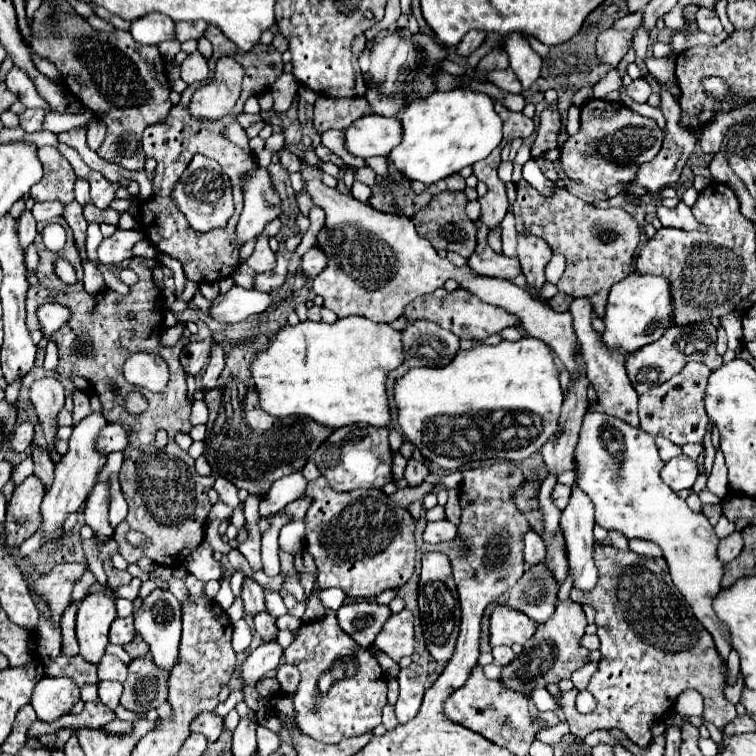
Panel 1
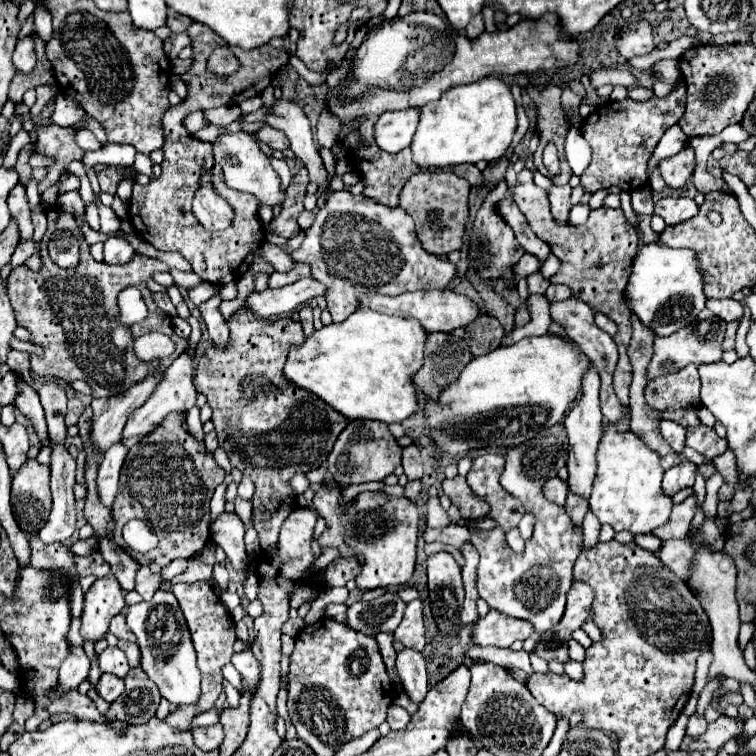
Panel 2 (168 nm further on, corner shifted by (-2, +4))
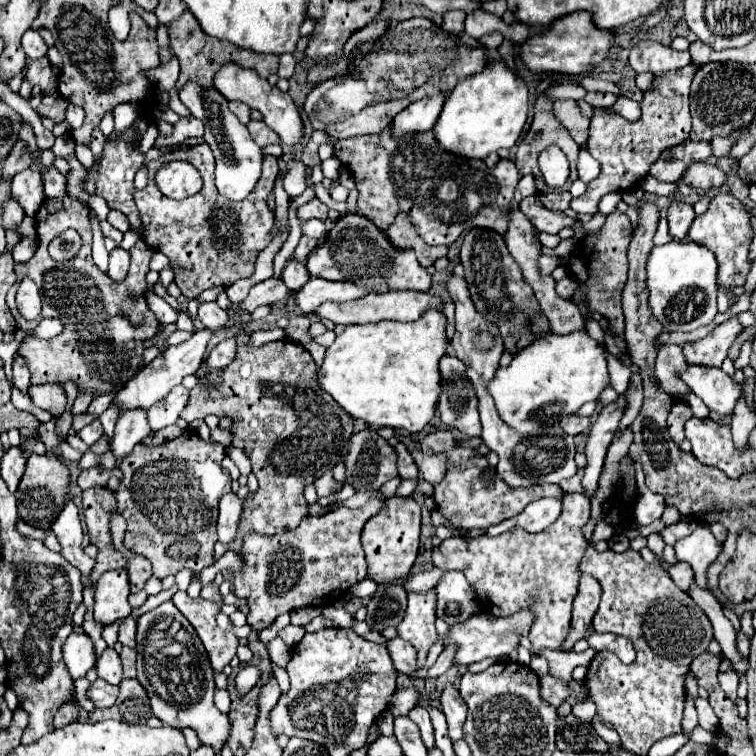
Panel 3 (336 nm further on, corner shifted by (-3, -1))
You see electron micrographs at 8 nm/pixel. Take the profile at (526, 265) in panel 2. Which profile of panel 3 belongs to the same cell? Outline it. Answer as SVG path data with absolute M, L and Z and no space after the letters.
M540 255L540 257L538 257L538 263L540 263L540 273L550 275L550 273L560 265L560 259L558 259L558 257L546 257L546 255Z

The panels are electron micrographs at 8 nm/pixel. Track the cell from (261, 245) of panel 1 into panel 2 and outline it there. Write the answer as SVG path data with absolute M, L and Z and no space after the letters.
M265 242L265 244L261 246L261 254L263 254L263 258L267 258L267 260L271 262L271 266L273 266L277 272L289 272L289 270L293 268L293 258L291 258L283 248L279 248L279 246L275 246L275 244Z

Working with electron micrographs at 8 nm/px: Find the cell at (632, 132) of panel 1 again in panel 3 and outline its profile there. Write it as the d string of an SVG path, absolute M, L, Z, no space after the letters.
M688 65L684 69L658 75L654 89L644 93L644 99L640 103L642 115L638 121L628 121L622 115L606 115L606 109L594 109L594 117L590 123L590 137L586 145L590 155L600 161L600 175L588 183L584 195L572 199L570 209L574 213L596 213L602 195L612 191L624 193L638 189L640 181L648 175L658 155L664 149L674 147L688 139L690 133L688 95L696 69L698 69L696 65Z

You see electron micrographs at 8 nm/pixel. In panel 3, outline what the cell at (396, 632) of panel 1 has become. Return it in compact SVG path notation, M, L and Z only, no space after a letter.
M434 589L424 595L410 593L406 615L396 629L404 641L410 641L416 647L420 665L424 665L428 649L436 641L434 621L436 621L436 593L434 593Z

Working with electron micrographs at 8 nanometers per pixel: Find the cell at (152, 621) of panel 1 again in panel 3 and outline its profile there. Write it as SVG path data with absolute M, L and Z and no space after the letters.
M166 601L138 617L136 653L138 681L150 697L154 715L170 727L196 729L200 741L212 745L216 753L220 753L230 733L230 721L228 715L220 713L214 705L214 673L204 645L172 601Z

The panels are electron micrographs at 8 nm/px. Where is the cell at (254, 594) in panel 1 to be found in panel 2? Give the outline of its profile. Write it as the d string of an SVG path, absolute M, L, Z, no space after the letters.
M221 512L213 524L213 542L221 546L233 564L235 572L247 572L247 552L245 552L245 526L235 512Z

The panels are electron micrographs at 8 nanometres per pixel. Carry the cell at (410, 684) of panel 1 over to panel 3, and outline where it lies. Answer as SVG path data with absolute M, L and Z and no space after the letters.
M392 639L388 643L388 651L390 657L394 661L394 667L404 673L404 675L414 675L418 671L418 661L416 661L416 649L412 649L412 645L408 645L408 641L404 639Z

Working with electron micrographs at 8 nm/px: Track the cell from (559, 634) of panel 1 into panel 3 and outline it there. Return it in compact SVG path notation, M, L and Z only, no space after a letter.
M582 575L580 577L580 585L578 585L578 593L574 597L574 609L572 609L572 625L568 631L568 637L564 639L562 649L568 651L572 649L572 645L580 639L586 637L586 631L592 623L592 617L598 609L598 601L600 601L602 589L600 583L590 577L590 575Z

